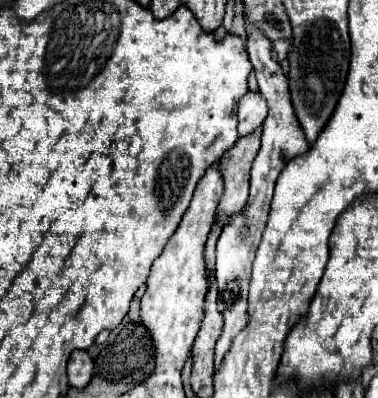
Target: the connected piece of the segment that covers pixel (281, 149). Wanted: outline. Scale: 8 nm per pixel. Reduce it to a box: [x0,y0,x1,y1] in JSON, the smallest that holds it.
[215,26,309,368]

